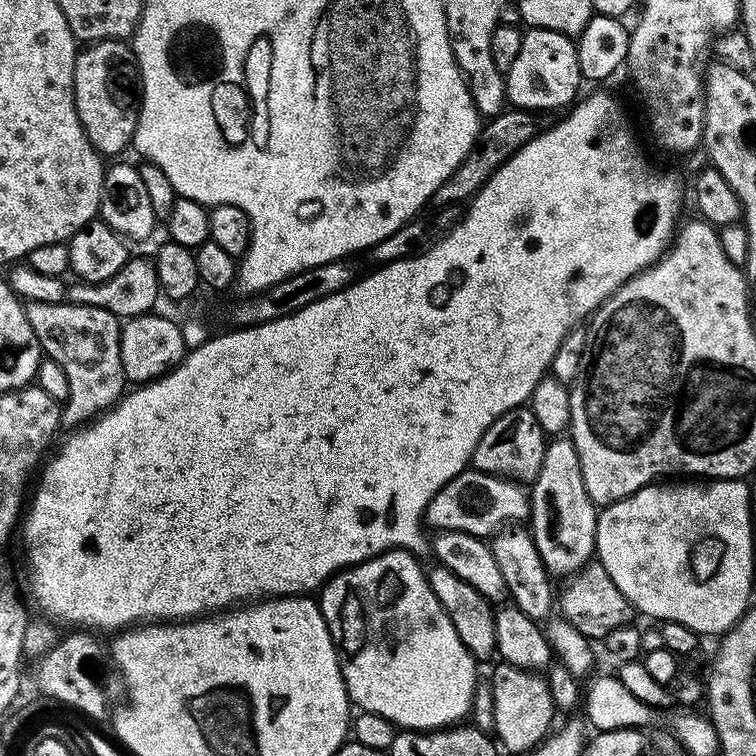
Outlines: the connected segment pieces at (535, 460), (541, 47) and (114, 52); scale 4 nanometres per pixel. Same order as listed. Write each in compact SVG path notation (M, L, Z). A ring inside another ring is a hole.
M521 406L502 414L482 434L472 455L471 467L488 476L503 476L506 480L532 482L542 470L546 433L538 426L531 407Z
M528 28L522 38L522 46L518 49L518 58L514 58L514 66L506 74L504 82L504 95L507 103L514 108L524 108L527 112L545 114L555 108L567 109L577 99L582 77L578 66L576 53L576 40L566 34L558 34L558 30L542 30L541 28Z
M98 40L81 47L74 62L72 83L74 102L86 138L105 158L116 156L132 139L140 117L140 67L131 43L122 40Z

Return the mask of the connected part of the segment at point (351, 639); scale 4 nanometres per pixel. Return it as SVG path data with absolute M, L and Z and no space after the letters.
M393 550L378 554L361 564L355 564L353 568L342 568L324 583L323 588L319 589L318 603L326 618L326 626L330 630L332 641L336 644L336 653L340 659L340 669L342 670L344 685L348 691L349 701L355 707L357 704L357 709L360 712L378 714L389 720L391 724L395 724L397 729L431 732L459 725L463 721L460 719L463 716L465 719L471 713L472 699L478 683L478 677L476 677L478 660L477 657L470 654L470 650L466 650L466 646L462 646L462 638L458 638L458 630L454 630L454 622L450 622L450 614L446 614L446 610L442 610L442 602L438 602L434 590L430 590L425 569L423 567L420 569L419 562L412 556L415 555L408 550Z

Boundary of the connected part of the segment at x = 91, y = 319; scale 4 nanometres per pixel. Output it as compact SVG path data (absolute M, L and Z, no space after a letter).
M34 302L24 304L26 318L30 318L30 330L40 343L40 351L66 374L68 398L63 405L60 422L72 430L108 411L126 391L122 370L122 346L120 345L121 317L89 304L55 304Z

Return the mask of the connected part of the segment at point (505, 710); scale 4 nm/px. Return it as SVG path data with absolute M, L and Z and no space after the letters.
M503 662L497 663L497 665L490 677L494 694L492 732L503 751L505 748L508 752L531 753L532 749L549 735L548 727L552 724L552 716L557 715L548 689L548 681L543 675L529 672L526 668Z

